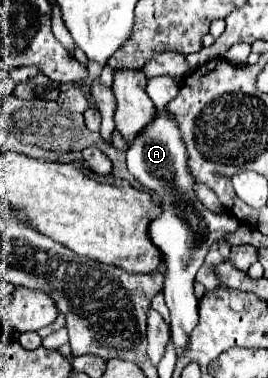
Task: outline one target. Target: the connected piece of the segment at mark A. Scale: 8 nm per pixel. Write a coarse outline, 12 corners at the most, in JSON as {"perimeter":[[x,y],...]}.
{"perimeter":[[167,105],[127,149],[157,197],[147,233],[163,257],[177,355],[199,321],[195,273],[239,221],[197,199]]}

